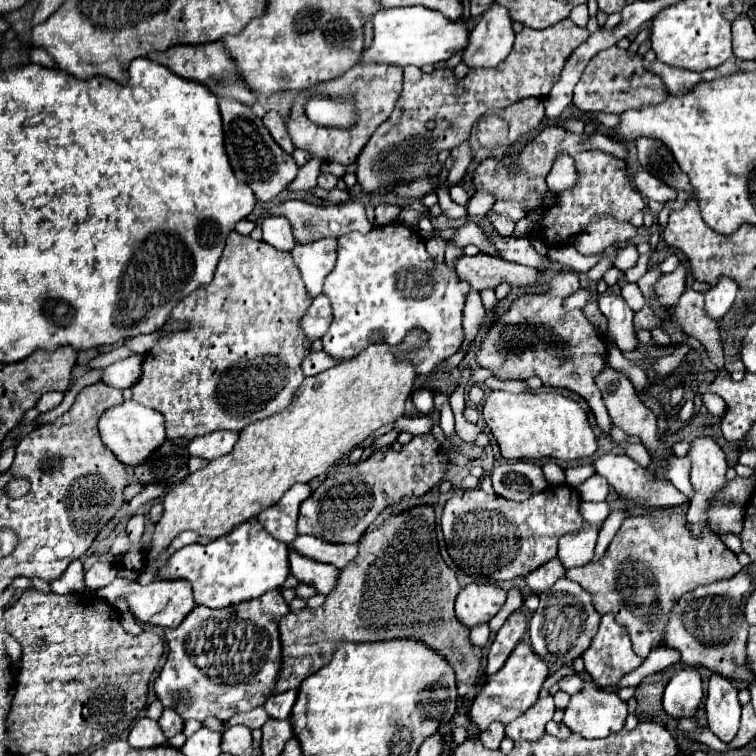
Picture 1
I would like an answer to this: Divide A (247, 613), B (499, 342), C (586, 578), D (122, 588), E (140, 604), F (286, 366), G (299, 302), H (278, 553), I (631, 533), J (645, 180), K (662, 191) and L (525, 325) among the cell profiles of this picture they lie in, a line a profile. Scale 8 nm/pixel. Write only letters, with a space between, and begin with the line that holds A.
A
B L
C I
D E
F G
H
J K

